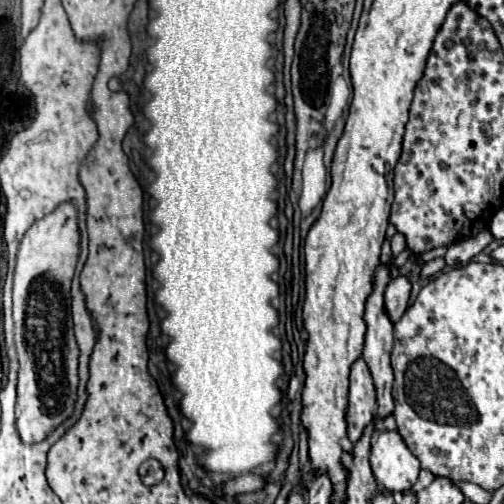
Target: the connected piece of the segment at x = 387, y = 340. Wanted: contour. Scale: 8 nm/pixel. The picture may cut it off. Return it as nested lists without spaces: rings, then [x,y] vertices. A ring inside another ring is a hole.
[[[379,265],[375,271],[375,281],[373,281],[373,293],[367,301],[365,309],[365,323],[367,323],[367,335],[365,335],[365,349],[363,349],[363,359],[371,371],[371,377],[375,381],[377,389],[377,419],[383,419],[383,415],[393,413],[393,397],[391,397],[391,387],[393,387],[393,369],[389,363],[391,357],[391,347],[393,347],[393,323],[389,321],[385,309],[383,309],[383,291],[389,283],[389,269]]]

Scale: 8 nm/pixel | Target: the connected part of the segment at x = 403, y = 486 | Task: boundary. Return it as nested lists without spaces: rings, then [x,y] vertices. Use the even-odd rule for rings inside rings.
[[[383,431],[371,445],[371,471],[383,491],[407,493],[419,475],[419,461],[397,431]]]

